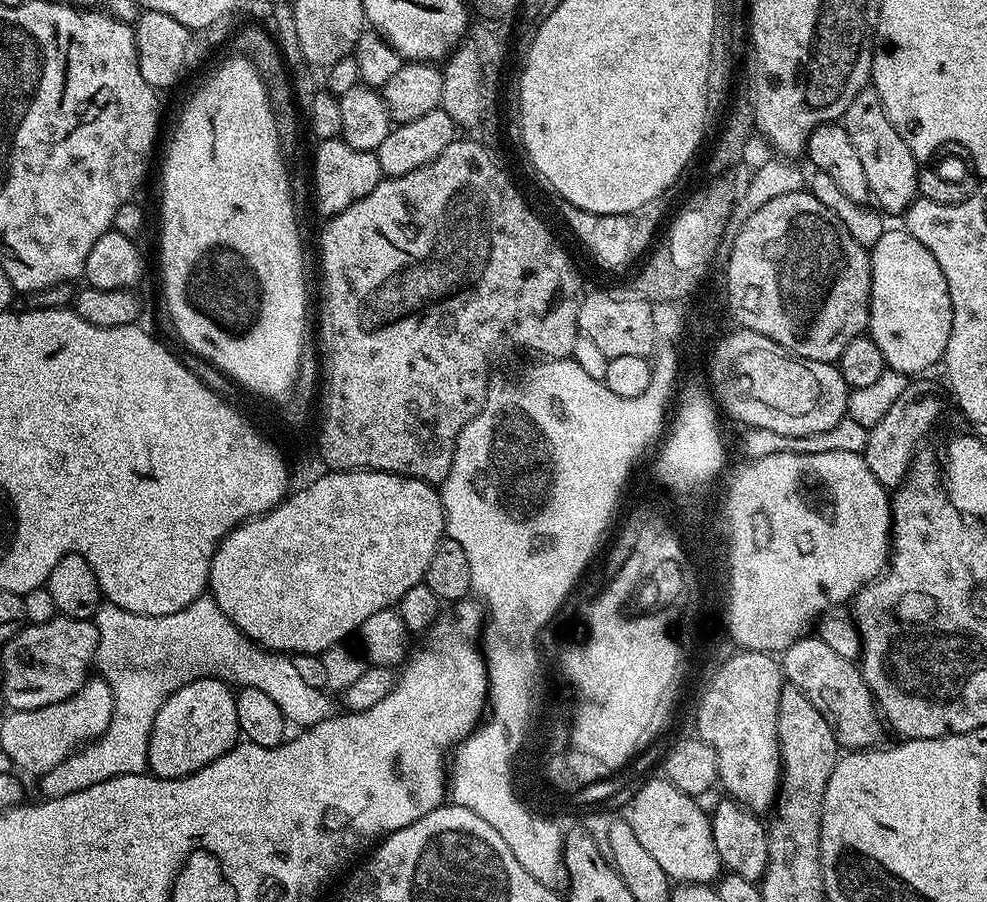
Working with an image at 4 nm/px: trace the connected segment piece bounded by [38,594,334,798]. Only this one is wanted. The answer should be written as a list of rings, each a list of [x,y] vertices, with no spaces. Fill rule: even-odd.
[[[205,594],[190,602],[178,614],[162,614],[161,616],[147,616],[146,614],[130,614],[130,610],[122,610],[118,606],[107,602],[101,603],[96,610],[94,623],[98,630],[98,650],[94,661],[94,668],[99,679],[104,680],[110,688],[113,698],[112,717],[110,726],[96,740],[93,740],[72,753],[52,772],[39,777],[40,796],[51,798],[78,794],[78,790],[90,790],[90,786],[98,786],[98,782],[106,782],[110,778],[118,778],[126,774],[144,774],[148,772],[148,747],[150,746],[150,730],[162,702],[174,694],[184,684],[200,680],[204,676],[211,676],[224,681],[229,686],[243,686],[254,690],[263,690],[267,696],[282,710],[285,721],[292,720],[301,729],[311,724],[327,720],[333,715],[333,697],[327,691],[306,686],[306,682],[294,671],[292,656],[283,652],[273,652],[261,648],[218,606],[218,602],[211,594]]]

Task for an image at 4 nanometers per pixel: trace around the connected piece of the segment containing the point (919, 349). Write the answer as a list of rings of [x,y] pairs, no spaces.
[[[889,227],[878,238],[878,242],[870,249],[872,257],[872,301],[868,311],[867,335],[872,337],[874,346],[882,350],[885,365],[891,371],[900,372],[912,378],[924,374],[927,368],[941,363],[946,350],[946,342],[950,342],[952,329],[952,307],[950,306],[950,290],[946,286],[946,278],[942,274],[942,266],[938,266],[934,254],[918,242],[903,227]]]

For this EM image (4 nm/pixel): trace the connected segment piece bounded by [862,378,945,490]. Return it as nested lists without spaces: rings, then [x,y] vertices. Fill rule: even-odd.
[[[928,378],[909,379],[908,385],[902,390],[902,394],[898,394],[898,398],[894,401],[894,406],[890,406],[890,410],[886,410],[886,414],[882,414],[880,421],[868,430],[866,450],[862,455],[866,466],[870,466],[870,474],[874,474],[874,478],[878,478],[878,482],[883,488],[895,490],[903,484],[904,478],[908,474],[908,466],[911,464],[913,456],[916,455],[916,449],[921,447],[923,440],[920,439],[939,422],[940,415],[944,412],[945,389],[942,384],[942,389],[940,389],[938,381],[924,379]]]

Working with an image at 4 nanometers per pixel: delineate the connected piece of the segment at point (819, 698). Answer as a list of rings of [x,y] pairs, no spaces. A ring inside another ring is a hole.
[[[805,634],[783,652],[778,663],[783,679],[802,690],[802,694],[814,702],[818,714],[830,722],[836,743],[841,749],[863,750],[875,748],[881,743],[880,735],[886,732],[886,728],[856,660],[847,660],[842,658],[842,654],[834,654],[834,650],[830,650],[830,646],[826,646],[819,635]]]

